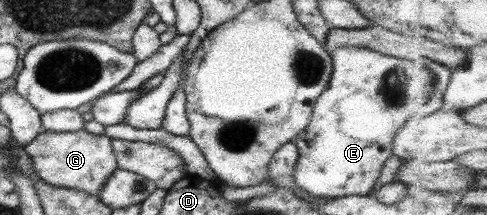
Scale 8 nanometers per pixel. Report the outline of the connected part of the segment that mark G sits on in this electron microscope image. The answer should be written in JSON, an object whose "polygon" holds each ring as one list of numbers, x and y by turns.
{"polygon":[[83,129,76,132,46,132,23,148,30,158,35,176,55,188,82,190,88,195,98,196,105,181,117,170,111,140,105,135,89,134]]}

